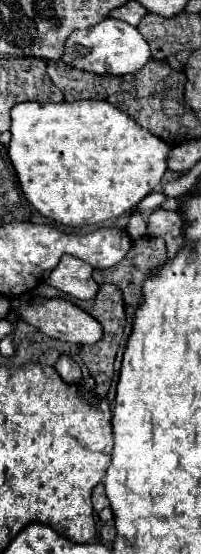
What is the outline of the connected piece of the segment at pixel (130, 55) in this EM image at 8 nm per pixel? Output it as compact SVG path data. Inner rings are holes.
M106 19L90 29L76 31L64 43L62 61L74 69L90 71L96 75L126 75L140 71L150 59L150 47L136 27L120 19Z

